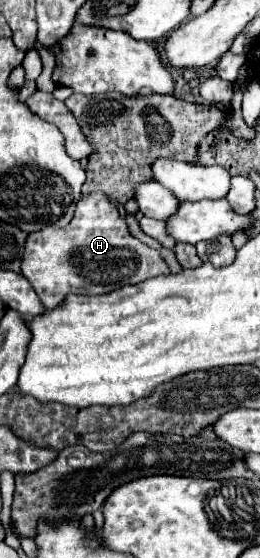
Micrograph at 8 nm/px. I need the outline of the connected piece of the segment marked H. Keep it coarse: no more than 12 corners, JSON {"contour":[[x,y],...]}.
{"contour":[[95,191],[29,233],[21,273],[51,309],[167,275]]}

